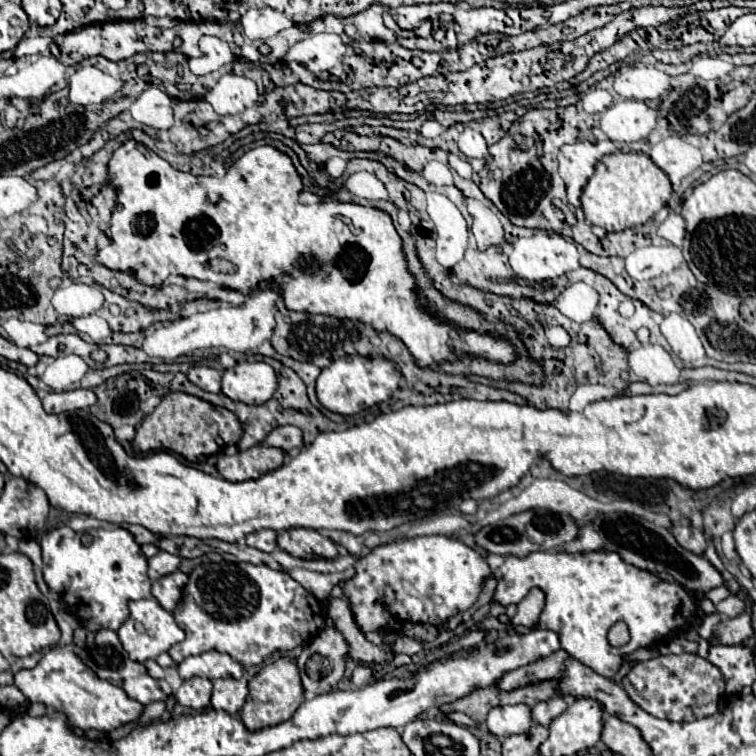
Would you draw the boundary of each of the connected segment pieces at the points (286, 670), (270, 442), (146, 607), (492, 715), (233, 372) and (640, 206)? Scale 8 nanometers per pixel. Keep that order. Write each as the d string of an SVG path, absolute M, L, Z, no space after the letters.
M282 656L258 670L258 674L248 682L248 698L246 704L240 710L242 722L248 726L248 730L260 730L266 726L276 726L280 722L286 722L292 718L296 708L304 702L304 688L300 682L300 674L296 664Z
M276 426L264 440L266 446L282 448L284 452L290 452L292 448L302 448L302 432L296 426Z
M154 598L136 600L136 602L130 602L128 606L130 606L130 618L118 630L118 638L134 662L156 658L158 654L170 650L170 646L174 646L184 638L184 630L174 622L174 616L166 612Z
M512 704L512 706L494 706L488 712L486 726L490 734L498 738L506 738L512 734L524 734L532 726L530 706L526 704Z
M238 362L222 374L222 392L244 404L264 404L276 392L278 378L266 362Z
M610 154L596 164L596 174L588 180L580 200L586 222L606 228L608 232L622 232L632 226L646 224L672 194L668 176L644 154Z

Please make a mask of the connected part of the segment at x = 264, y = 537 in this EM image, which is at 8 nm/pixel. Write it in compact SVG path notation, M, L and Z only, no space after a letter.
M260 530L246 536L246 546L258 548L262 552L276 550L276 532L274 530Z

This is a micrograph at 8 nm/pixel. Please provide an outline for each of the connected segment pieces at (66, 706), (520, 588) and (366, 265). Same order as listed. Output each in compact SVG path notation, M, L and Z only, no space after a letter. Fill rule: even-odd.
M66 610L58 612L54 618L61 632L60 642L42 656L34 670L20 670L14 676L14 684L20 688L20 692L30 702L42 702L62 712L68 722L80 730L112 732L138 720L144 706L138 700L132 700L120 686L114 686L108 680L100 680L74 652L73 633L79 626L78 618Z
M532 552L526 558L506 556L504 564L494 570L494 578L498 582L494 602L502 606L518 604L530 588L540 588L546 594L546 606L538 628L554 630L562 650L604 678L614 678L624 654L640 646L654 646L676 626L680 628L684 624L684 608L686 620L694 616L694 600L678 582L664 582L648 570L628 566L616 552ZM618 620L624 620L630 628L630 642L622 648L614 648L606 640L608 628Z
M128 140L118 150L114 150L108 172L112 184L118 190L118 202L112 214L112 244L110 248L100 248L96 258L100 264L112 270L132 270L140 282L150 286L162 286L170 274L198 280L220 280L222 276L222 286L242 290L250 290L258 282L274 278L276 284L284 288L284 302L290 310L362 320L376 330L388 330L408 346L410 354L422 368L430 366L432 362L438 364L444 360L456 360L462 352L484 356L502 364L510 364L514 360L514 350L508 340L494 334L452 328L446 320L432 320L418 306L414 278L410 276L402 254L402 240L386 212L334 200L302 206L298 202L298 194L302 192L300 176L294 170L292 160L272 146L260 146L246 152L228 168L224 178L218 178L190 176L186 172L174 170L156 152L148 152L142 144ZM300 256L320 258L320 268L310 268L304 272L298 266ZM214 258L232 262L236 272L212 272L208 262Z

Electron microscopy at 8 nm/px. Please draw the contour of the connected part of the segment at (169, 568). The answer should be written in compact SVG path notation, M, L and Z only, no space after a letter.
M160 552L148 560L148 576L150 580L158 580L166 574L176 572L178 566L180 566L180 556L174 556L170 552Z

